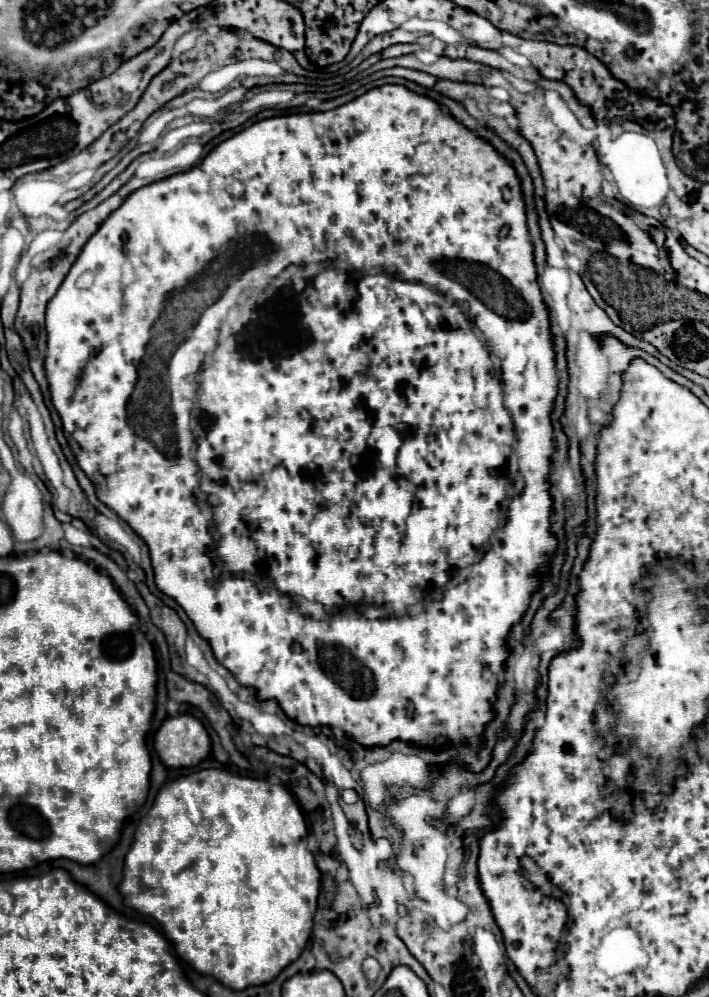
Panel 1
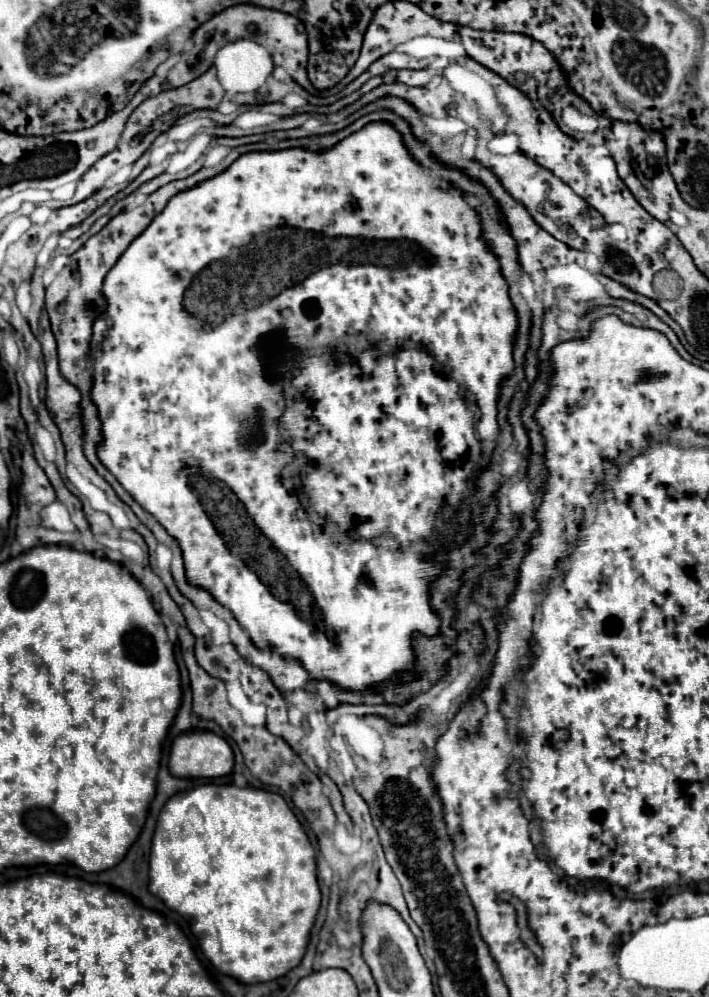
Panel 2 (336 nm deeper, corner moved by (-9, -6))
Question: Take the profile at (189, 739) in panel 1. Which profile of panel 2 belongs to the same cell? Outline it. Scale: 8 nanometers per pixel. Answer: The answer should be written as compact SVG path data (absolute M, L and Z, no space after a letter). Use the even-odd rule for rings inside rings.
M189 731L173 741L169 771L175 777L223 777L233 769L233 751L227 741L211 731Z

